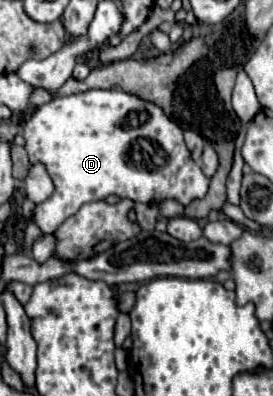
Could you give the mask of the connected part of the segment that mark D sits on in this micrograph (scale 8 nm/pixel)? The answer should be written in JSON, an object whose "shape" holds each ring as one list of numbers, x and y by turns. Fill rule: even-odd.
{"shape":[[93,90,55,98,35,110,35,114,25,122,23,138,29,162,41,162,55,186,53,194,45,202,37,204,33,212,35,224,43,232,55,232,81,208,81,204,105,200,111,194,133,202,153,202,153,198,155,202,163,202,167,198,175,198,187,206,191,200,203,198,209,188,209,178,189,156,181,128,177,128,177,124,173,124,155,104,129,96,121,90]]}

